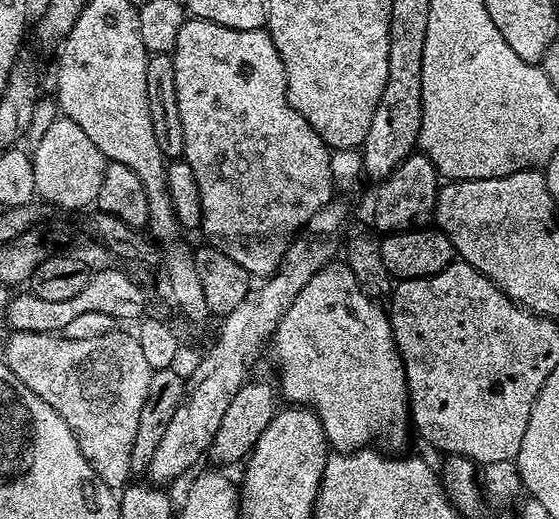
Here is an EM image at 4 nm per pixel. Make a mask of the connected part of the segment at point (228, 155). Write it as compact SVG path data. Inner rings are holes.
M186 18L183 29L179 29L177 43L172 49L173 64L175 65L175 97L179 105L179 117L183 120L183 145L185 154L183 161L191 165L195 172L195 182L199 184L199 197L203 201L200 230L205 231L208 246L219 249L243 265L243 269L250 277L264 277L271 275L274 269L283 261L283 253L287 253L287 245L297 236L301 226L310 219L323 205L327 205L334 198L335 184L331 177L331 148L311 129L311 125L289 103L287 93L287 77L283 69L283 61L271 41L268 30L262 29L231 29L206 19Z

